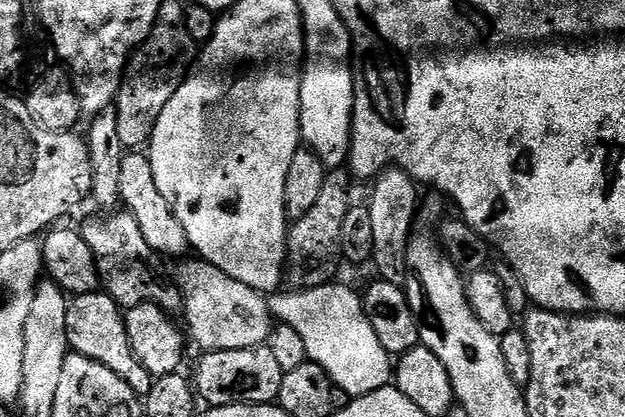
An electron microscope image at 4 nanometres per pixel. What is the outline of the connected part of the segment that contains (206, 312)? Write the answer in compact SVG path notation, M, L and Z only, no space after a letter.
M203 261L196 263L185 262L185 267L180 271L180 291L184 294L184 319L188 322L186 335L201 348L201 352L225 351L226 349L260 349L268 342L268 336L272 334L274 318L268 311L268 300L261 292L253 287L248 287L245 283L239 283L230 276L217 270Z

